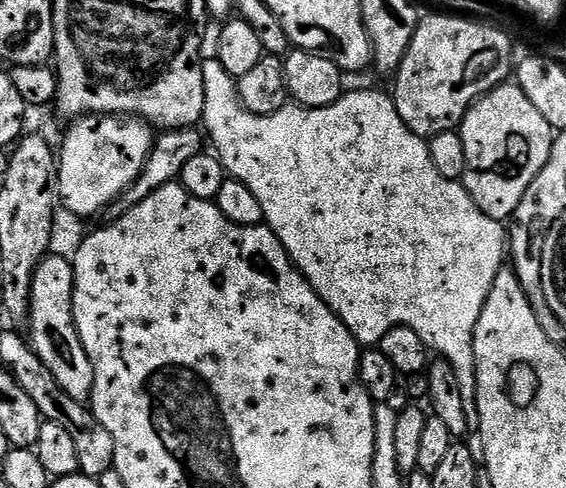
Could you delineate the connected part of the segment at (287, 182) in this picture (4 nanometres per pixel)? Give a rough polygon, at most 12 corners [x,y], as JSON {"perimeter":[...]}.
{"perimeter":[[388,91],[251,114],[212,151],[351,330],[407,326],[480,433],[475,326],[506,225]]}

